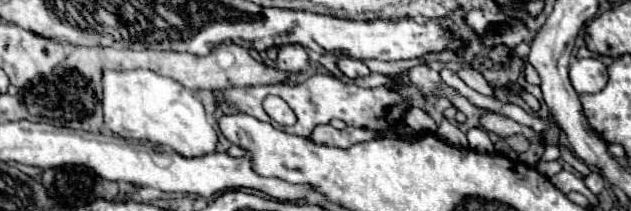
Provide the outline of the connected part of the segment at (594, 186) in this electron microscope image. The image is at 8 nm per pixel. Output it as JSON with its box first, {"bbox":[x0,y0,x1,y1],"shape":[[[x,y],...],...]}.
{"bbox":[583,170,605,194],"shape":[[[593,170],[593,172],[591,172],[589,176],[585,176],[583,180],[585,180],[585,186],[587,186],[593,194],[599,194],[599,192],[605,188],[605,180],[603,180],[603,176],[601,176],[599,170]]]}

